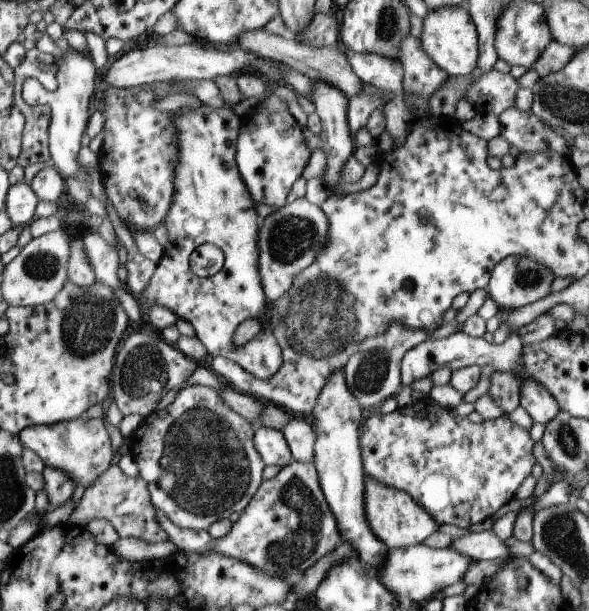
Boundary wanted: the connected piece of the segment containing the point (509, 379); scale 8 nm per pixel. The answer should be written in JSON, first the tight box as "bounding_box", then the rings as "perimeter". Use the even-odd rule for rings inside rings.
{"bounding_box":[489,372,521,414],"perimeter":[[[494,372],[491,375],[489,395],[501,409],[504,409],[506,414],[511,413],[520,405],[521,383],[519,383],[519,377],[515,377],[511,373]]]}

